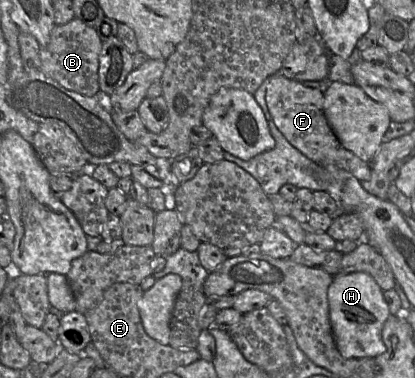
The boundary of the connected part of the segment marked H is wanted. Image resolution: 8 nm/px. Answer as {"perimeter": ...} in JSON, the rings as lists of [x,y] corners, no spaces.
{"perimeter":[[[365,272],[338,273],[327,293],[329,316],[336,346],[345,358],[375,358],[386,352],[382,329],[391,316],[383,290]]]}

